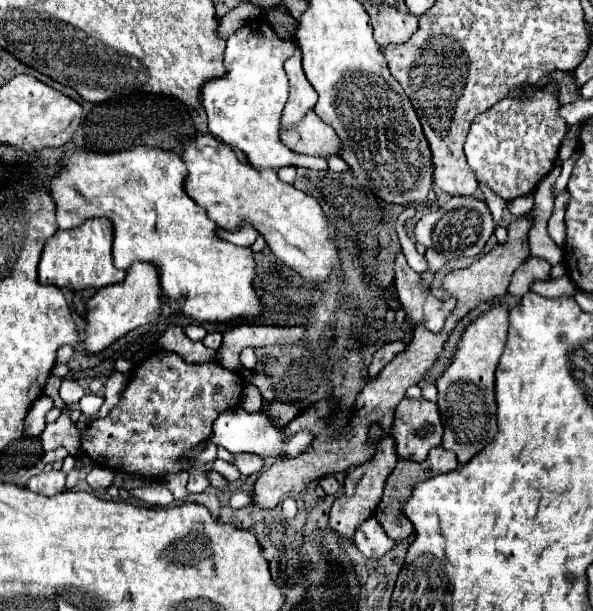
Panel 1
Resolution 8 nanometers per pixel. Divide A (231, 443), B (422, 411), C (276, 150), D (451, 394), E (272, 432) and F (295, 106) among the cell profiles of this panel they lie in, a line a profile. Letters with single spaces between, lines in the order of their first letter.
A E
B
C
D
F

